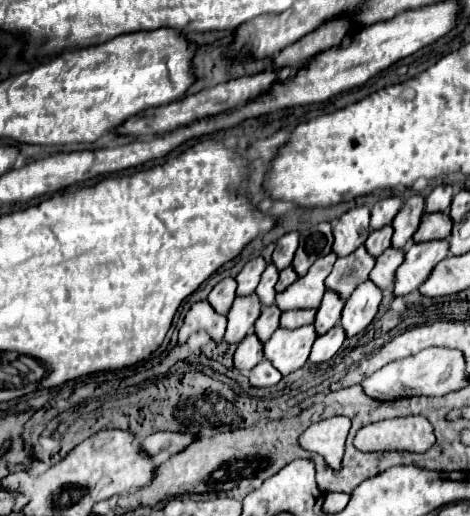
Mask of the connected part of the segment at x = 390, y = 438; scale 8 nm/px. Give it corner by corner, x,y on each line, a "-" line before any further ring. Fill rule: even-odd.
407,416
363,426
353,444
361,452
403,450
407,446
408,451
423,454
435,444
435,434
427,418

